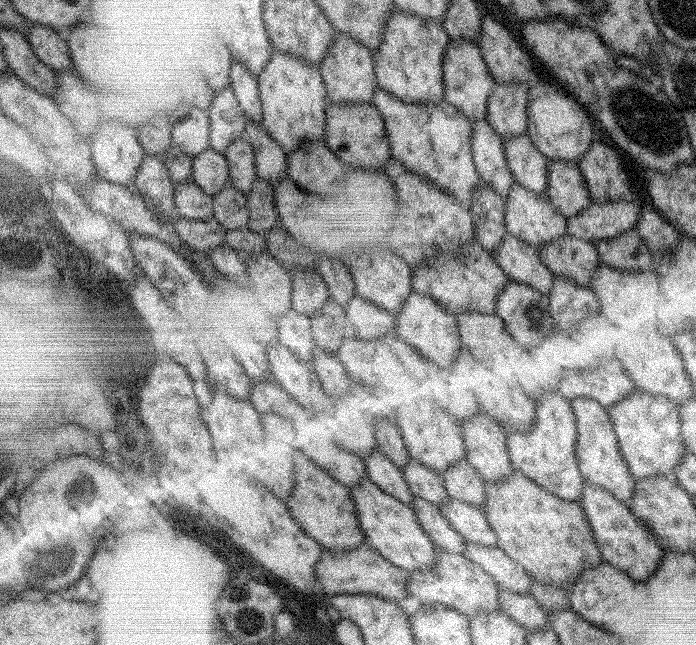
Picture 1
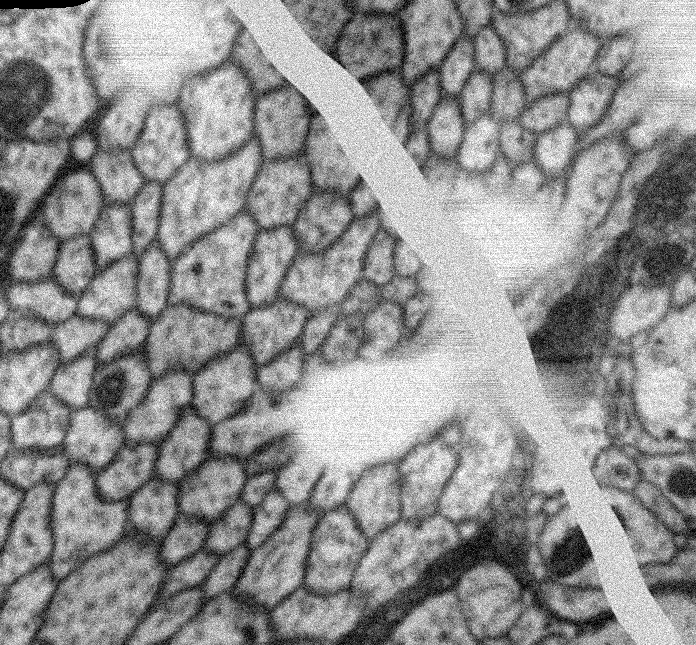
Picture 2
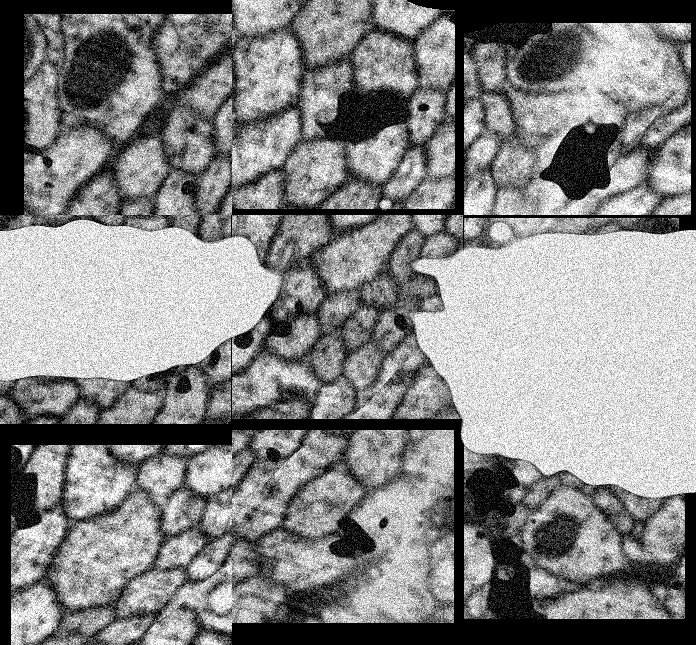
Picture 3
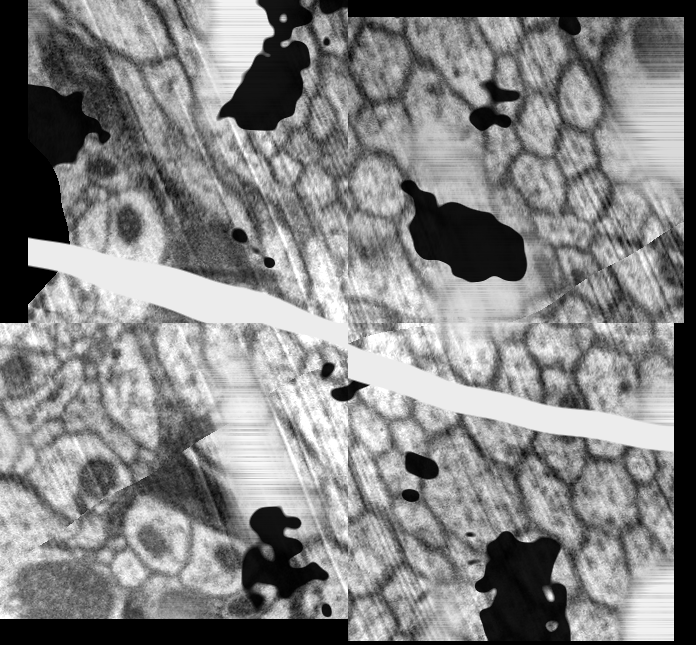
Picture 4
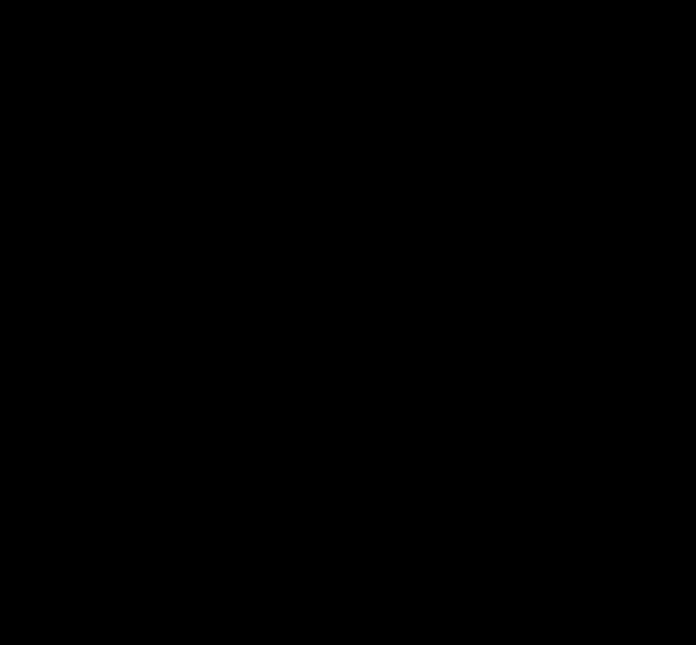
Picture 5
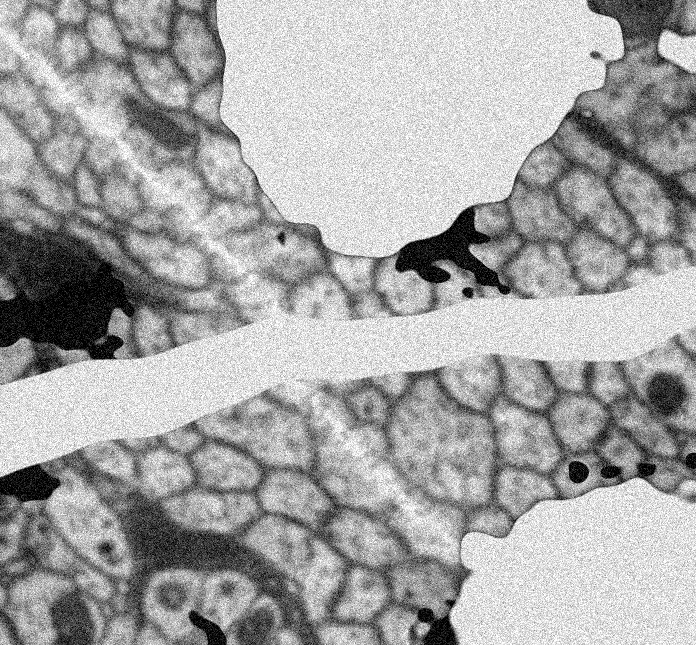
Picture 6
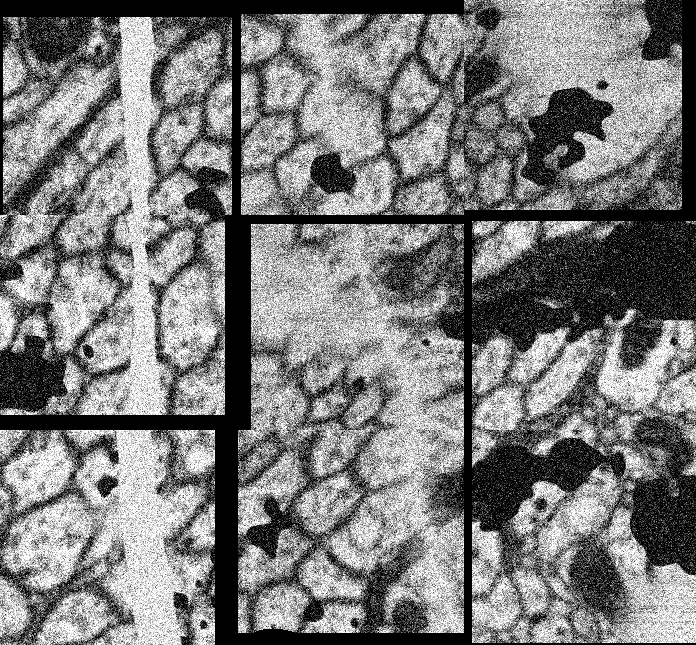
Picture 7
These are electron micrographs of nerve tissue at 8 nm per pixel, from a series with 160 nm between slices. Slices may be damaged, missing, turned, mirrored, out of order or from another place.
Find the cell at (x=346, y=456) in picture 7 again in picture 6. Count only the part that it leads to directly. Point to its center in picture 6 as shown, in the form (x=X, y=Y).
(x=347, y=485)

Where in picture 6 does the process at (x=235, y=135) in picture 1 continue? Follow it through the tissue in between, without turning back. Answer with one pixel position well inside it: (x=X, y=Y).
(x=71, y=7)

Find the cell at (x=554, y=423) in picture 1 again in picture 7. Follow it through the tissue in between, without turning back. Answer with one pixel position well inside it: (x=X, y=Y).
(x=189, y=329)

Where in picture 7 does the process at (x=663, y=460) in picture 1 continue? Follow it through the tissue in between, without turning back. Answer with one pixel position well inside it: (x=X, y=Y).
(x=84, y=289)

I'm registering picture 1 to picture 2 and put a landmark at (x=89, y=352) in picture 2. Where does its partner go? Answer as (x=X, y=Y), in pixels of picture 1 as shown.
(x=540, y=260)

